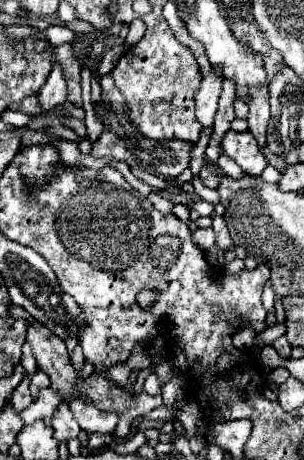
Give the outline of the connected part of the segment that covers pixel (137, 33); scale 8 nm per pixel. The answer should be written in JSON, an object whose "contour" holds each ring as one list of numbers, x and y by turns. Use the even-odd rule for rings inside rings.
{"contour":[[135,19,135,21,131,21,131,25,129,25,129,35,127,35,127,43,137,43,141,37,145,35,145,23,141,21,141,19]]}

